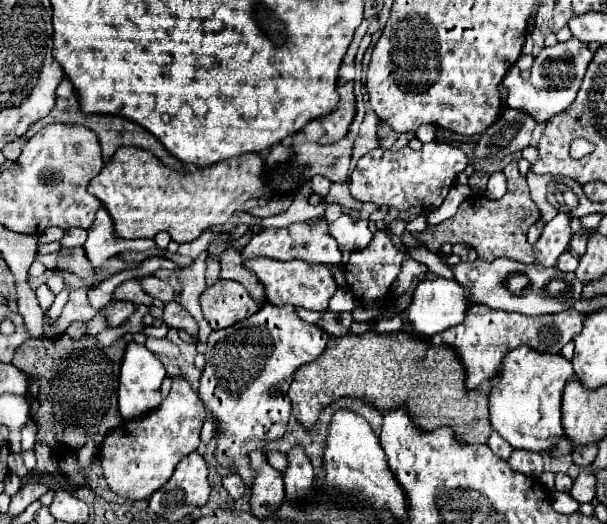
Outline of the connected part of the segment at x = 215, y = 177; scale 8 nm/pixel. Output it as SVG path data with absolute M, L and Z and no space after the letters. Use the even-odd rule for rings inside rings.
M124 145L124 147L116 149L112 159L88 183L88 193L92 193L96 199L100 199L102 205L108 209L118 237L124 237L124 239L148 237L148 239L152 239L156 233L168 231L176 243L188 243L188 241L194 241L204 229L224 225L234 215L234 211L242 209L242 205L248 199L270 197L270 191L264 189L264 181L260 181L262 169L264 169L262 155L260 153L246 153L246 155L192 171L192 173L190 171L174 171L168 165L164 165L156 155L148 153L146 149L136 149L136 147Z

